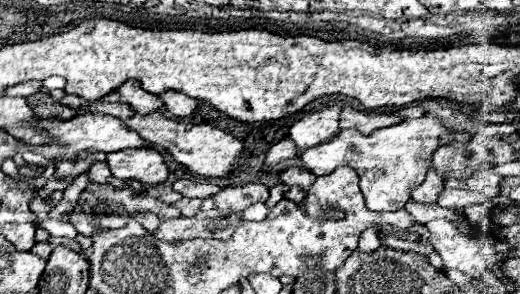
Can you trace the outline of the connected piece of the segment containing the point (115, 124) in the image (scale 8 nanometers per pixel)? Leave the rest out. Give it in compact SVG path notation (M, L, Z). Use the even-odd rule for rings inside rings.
M88 113L88 115L76 115L70 121L38 121L38 125L42 129L46 129L50 133L50 141L46 145L38 145L32 147L32 151L44 155L48 161L56 161L56 157L60 155L64 161L74 161L76 151L80 149L88 149L88 151L122 151L122 149L136 149L142 147L144 141L138 133L132 133L132 129L124 129L124 125L120 125L120 121L116 121L116 117L108 117L108 115L100 115L100 113ZM54 141L64 141L68 143L66 147L56 147Z

